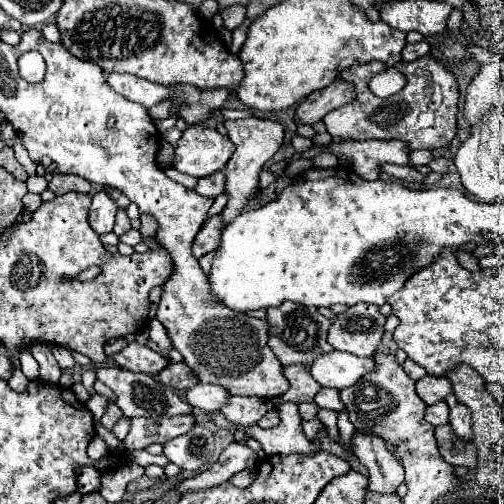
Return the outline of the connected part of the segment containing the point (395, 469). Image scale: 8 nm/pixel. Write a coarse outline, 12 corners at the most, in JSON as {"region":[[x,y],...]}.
{"region":[[354,434],[354,452],[368,468],[368,488],[394,494],[402,464],[378,436]]}

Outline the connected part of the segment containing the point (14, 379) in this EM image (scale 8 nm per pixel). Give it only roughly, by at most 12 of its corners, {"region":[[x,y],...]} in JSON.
{"region":[[10,358],[12,376],[8,386],[16,392],[24,392],[28,378],[20,370],[20,362]]}

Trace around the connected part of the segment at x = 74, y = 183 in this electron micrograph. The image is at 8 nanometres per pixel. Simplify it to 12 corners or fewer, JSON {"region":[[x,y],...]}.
{"region":[[54,174],[48,186],[58,196],[72,190],[89,194],[87,180]]}

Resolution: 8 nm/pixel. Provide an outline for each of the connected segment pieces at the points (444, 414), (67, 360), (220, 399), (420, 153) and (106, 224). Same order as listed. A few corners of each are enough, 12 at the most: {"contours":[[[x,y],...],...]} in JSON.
{"contours":[[[446,402],[428,406],[424,420],[432,426],[448,424]],[[54,346],[54,358],[62,370],[76,364],[66,348]],[[196,384],[186,392],[190,406],[218,412],[232,394],[216,384]],[[430,150],[410,154],[408,166],[418,168],[432,160]],[[106,192],[92,196],[88,222],[98,236],[112,232],[118,206]]]}

